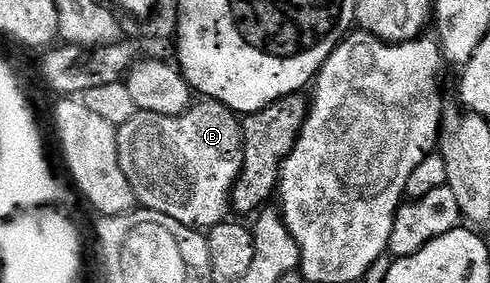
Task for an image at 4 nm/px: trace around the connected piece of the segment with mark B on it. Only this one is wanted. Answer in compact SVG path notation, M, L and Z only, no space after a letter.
M208 99L198 100L186 113L180 113L177 117L171 115L155 115L154 113L142 113L138 111L125 125L117 130L117 150L119 151L119 161L123 167L123 173L131 183L136 200L146 209L153 209L156 213L162 213L184 225L198 231L208 231L220 221L226 220L231 213L230 197L236 181L240 178L240 171L244 163L244 139L242 137L242 122L238 114L227 108L223 103L210 101Z

